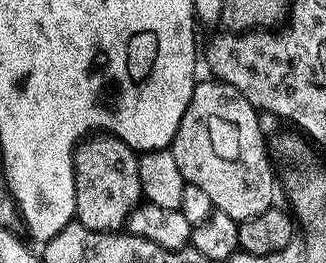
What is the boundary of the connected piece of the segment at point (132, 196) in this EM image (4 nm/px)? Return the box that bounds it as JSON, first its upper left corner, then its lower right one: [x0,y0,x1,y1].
[73,135,142,233]

